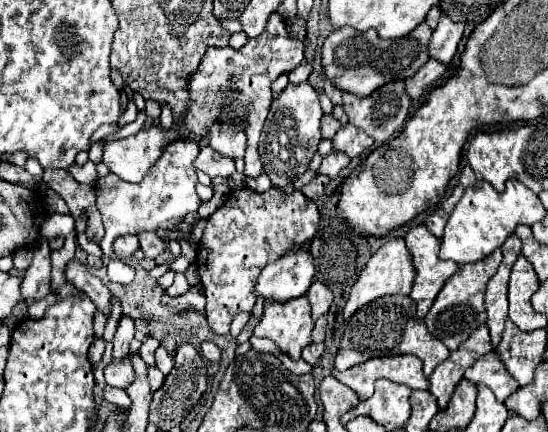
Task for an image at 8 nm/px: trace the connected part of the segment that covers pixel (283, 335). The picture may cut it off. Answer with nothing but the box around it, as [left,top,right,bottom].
[253,295,311,361]

